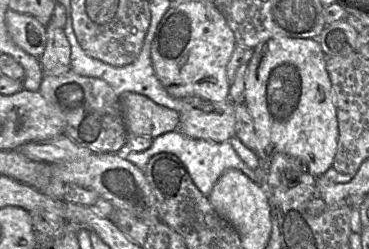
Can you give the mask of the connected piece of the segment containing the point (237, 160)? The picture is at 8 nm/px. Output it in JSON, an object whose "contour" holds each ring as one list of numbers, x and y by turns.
{"contour":[[178,129,156,137,151,147,143,152,126,150,124,157,144,172,149,160,159,153,173,153,176,155,185,165,196,187,206,197,210,195,215,183,226,170,238,169,260,185,270,202,271,188,267,182,267,165,262,165,257,154,246,147,237,136,229,141,216,143,204,139,190,138]]}

